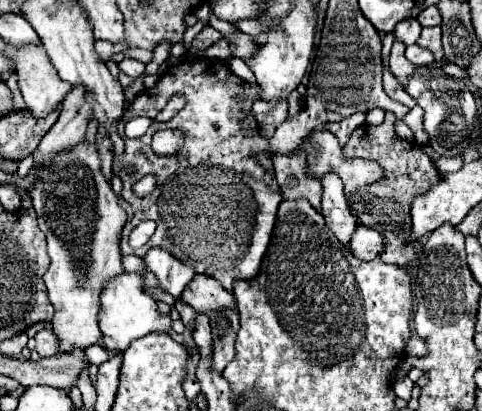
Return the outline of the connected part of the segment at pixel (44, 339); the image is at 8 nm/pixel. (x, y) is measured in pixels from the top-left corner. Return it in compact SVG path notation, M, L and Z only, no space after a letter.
M45 327L41 329L37 335L35 335L35 343L37 343L37 353L41 357L59 357L61 351L59 351L59 341L57 341L57 335L53 333L51 327Z

